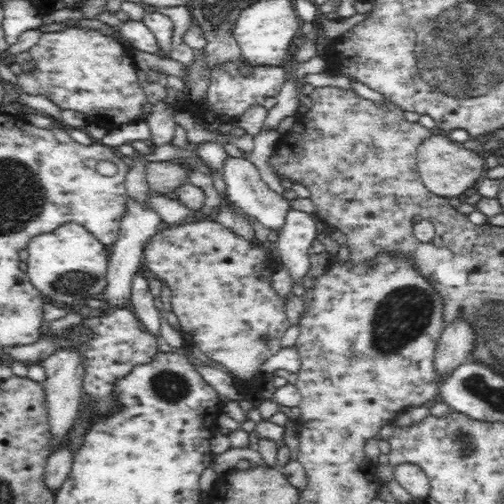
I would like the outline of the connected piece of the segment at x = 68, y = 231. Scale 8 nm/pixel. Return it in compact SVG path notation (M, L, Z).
M74 221L63 224L54 232L36 236L25 248L27 250L26 271L36 290L50 301L69 307L82 298L98 294L106 286L109 248Z

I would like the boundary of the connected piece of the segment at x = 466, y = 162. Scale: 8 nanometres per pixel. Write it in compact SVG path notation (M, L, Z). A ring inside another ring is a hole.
M432 134L430 138L424 140L417 150L417 164L419 178L432 195L439 197L454 198L460 194L467 194L485 174L486 150L477 151L473 145L460 145L452 142L446 136Z

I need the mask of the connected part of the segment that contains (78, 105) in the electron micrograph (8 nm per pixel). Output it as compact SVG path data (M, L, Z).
M66 27L57 32L42 33L40 40L29 48L28 54L35 60L35 72L22 72L17 82L22 91L28 95L42 95L63 110L73 110L86 115L86 120L100 127L112 129L122 124L140 120L142 106L148 103L144 88L136 77L137 67L134 63L132 49L121 45L114 37L103 35L94 29Z

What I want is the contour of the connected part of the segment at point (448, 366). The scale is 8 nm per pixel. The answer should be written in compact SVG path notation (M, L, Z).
M460 317L446 325L434 352L434 369L441 380L448 379L456 367L465 363L472 355L473 348L474 329L466 319Z

